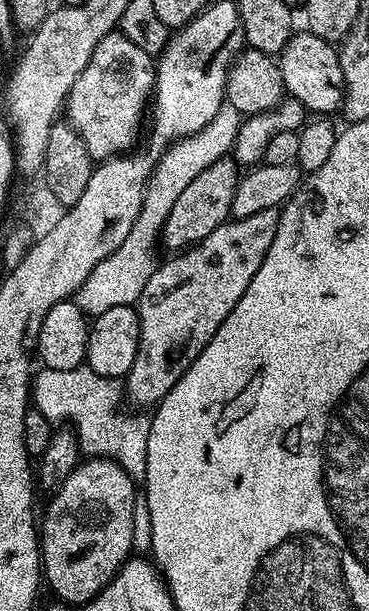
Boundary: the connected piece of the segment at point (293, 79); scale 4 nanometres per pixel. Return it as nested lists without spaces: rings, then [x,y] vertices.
[[[308,30],[295,31],[277,57],[282,75],[282,87],[293,99],[298,100],[310,114],[337,113],[342,106],[344,72],[340,70],[338,48],[333,43]]]

